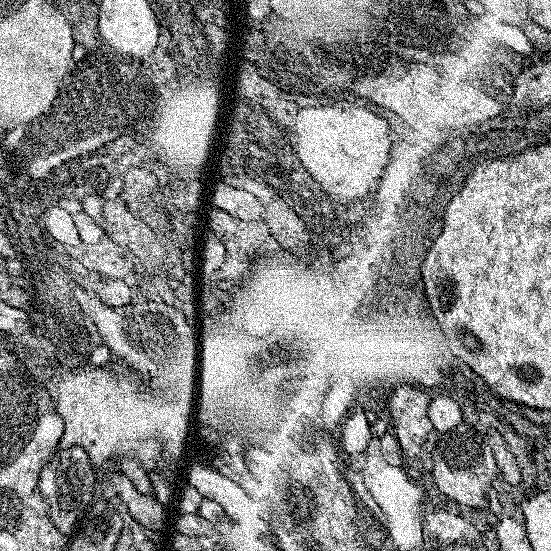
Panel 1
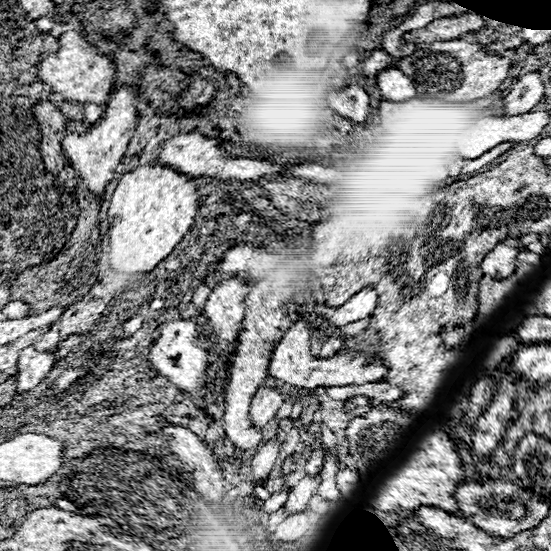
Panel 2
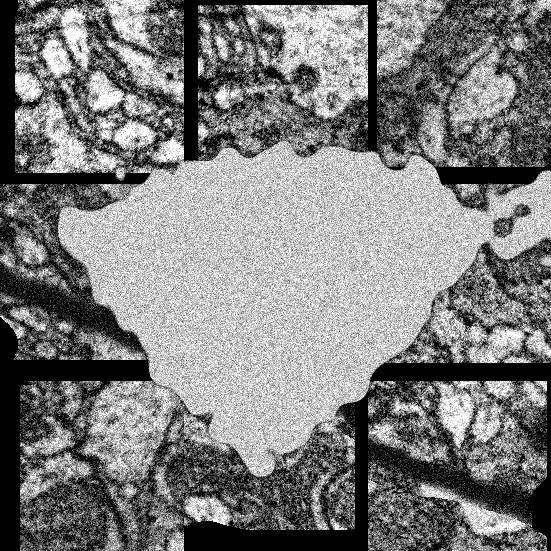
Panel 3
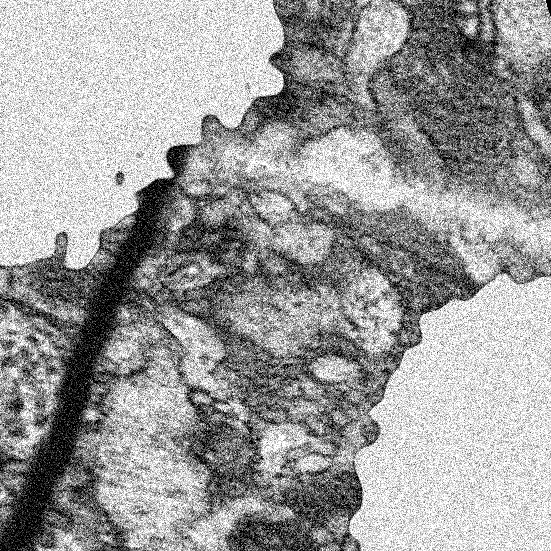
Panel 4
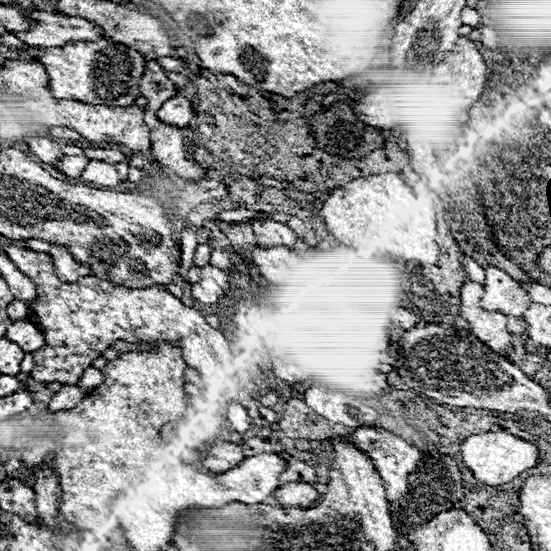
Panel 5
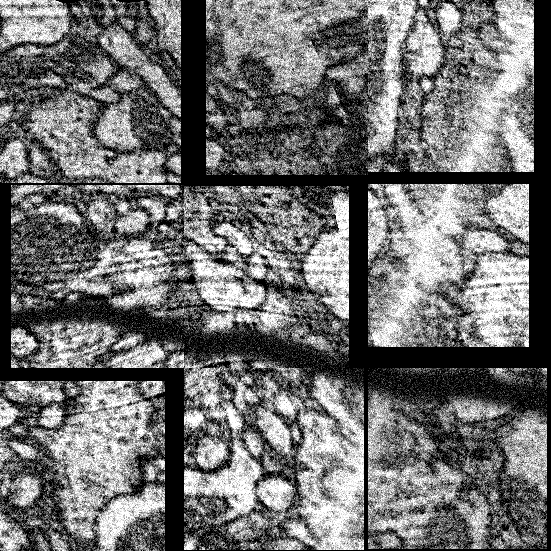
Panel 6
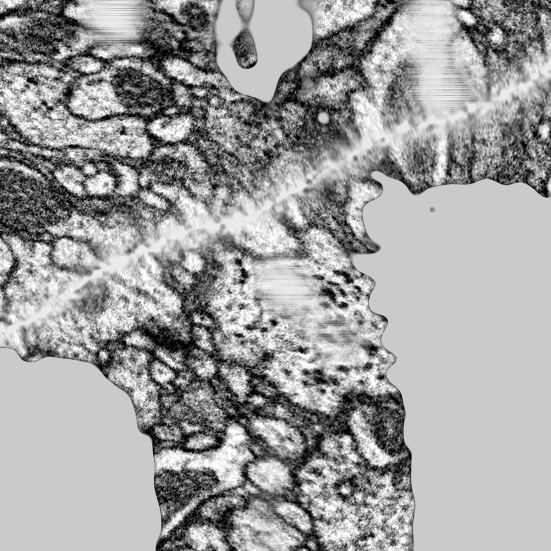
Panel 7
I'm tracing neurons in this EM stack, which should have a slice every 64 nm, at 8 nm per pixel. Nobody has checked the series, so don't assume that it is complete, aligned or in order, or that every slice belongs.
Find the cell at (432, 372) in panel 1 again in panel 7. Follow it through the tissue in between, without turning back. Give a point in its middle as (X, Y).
(170, 129)

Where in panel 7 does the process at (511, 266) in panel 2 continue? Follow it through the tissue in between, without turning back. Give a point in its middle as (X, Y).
(65, 252)

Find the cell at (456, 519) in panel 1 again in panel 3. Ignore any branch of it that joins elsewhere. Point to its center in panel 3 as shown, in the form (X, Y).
(73, 23)

